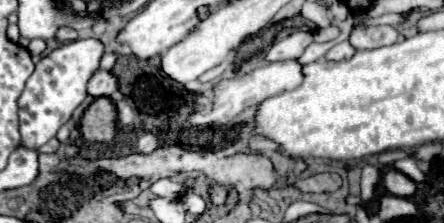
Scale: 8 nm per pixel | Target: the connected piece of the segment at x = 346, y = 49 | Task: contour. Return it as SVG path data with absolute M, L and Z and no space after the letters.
M342 41L342 43L336 43L336 45L326 53L326 57L332 59L332 61L344 61L344 59L350 59L354 53L356 53L356 49L354 49L348 41Z

